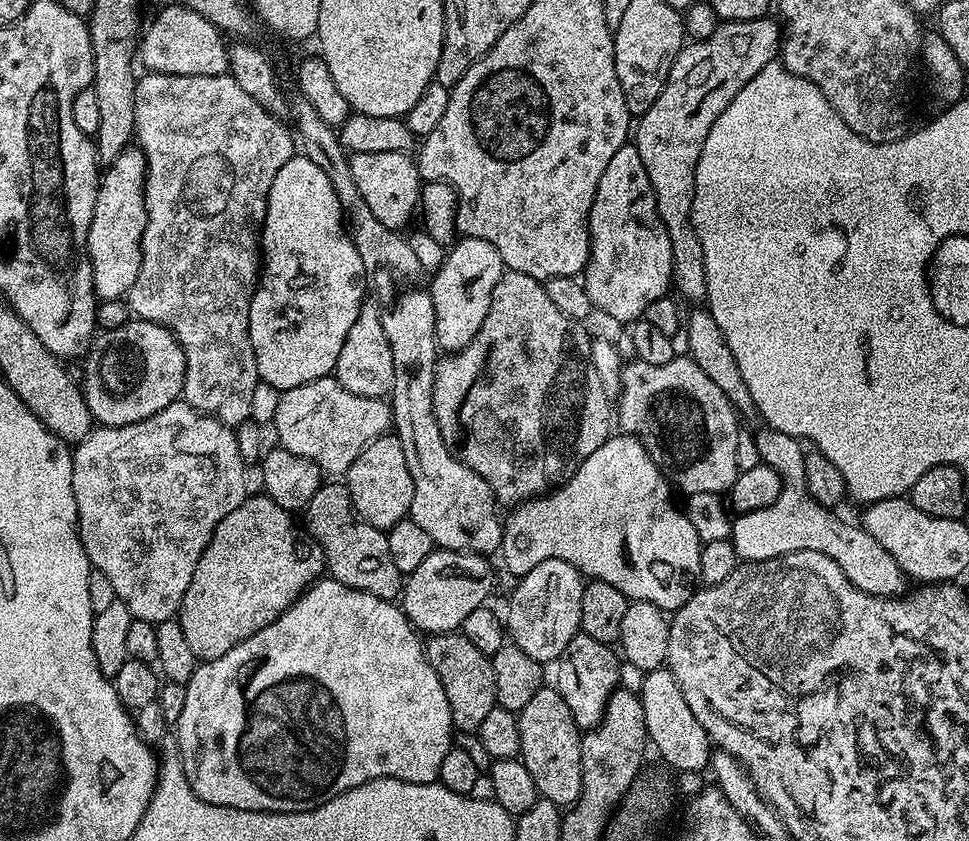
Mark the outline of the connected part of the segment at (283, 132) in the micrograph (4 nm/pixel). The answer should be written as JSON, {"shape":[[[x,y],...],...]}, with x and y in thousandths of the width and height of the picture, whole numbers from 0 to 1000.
{"shape":[[[153,86],[146,89],[140,98],[138,112],[138,150],[143,175],[149,177],[149,187],[153,194],[153,213],[149,215],[149,239],[151,240],[151,273],[144,289],[147,297],[147,316],[142,321],[142,331],[138,340],[134,340],[130,360],[137,377],[154,380],[174,390],[188,411],[192,426],[192,449],[188,467],[189,479],[208,495],[219,495],[230,504],[243,507],[258,496],[258,478],[262,470],[262,459],[270,453],[266,445],[266,435],[262,426],[262,416],[258,407],[258,359],[264,348],[266,329],[270,322],[270,276],[269,271],[277,244],[279,221],[283,221],[283,210],[287,202],[299,193],[303,184],[303,157],[288,138],[280,138],[250,102],[246,102],[238,88],[229,90],[181,90],[166,86]]]}

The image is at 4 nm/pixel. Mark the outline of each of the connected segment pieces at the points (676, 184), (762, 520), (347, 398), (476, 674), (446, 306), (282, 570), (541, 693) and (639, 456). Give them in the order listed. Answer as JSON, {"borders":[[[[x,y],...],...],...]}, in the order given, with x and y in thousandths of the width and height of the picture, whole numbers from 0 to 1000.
{"borders":[[[[797,21],[787,24],[771,24],[770,26],[743,26],[733,45],[715,48],[707,51],[700,69],[696,69],[696,78],[691,78],[691,88],[675,121],[664,130],[665,139],[654,147],[654,170],[658,183],[663,183],[663,197],[667,197],[667,207],[671,207],[671,221],[677,232],[677,244],[681,262],[691,278],[691,297],[693,298],[693,342],[702,346],[710,357],[725,358],[731,351],[729,345],[729,312],[724,312],[724,288],[720,288],[720,278],[714,268],[714,246],[716,245],[716,212],[720,188],[724,183],[724,169],[729,169],[729,159],[733,159],[733,150],[737,150],[741,136],[757,121],[757,112],[782,88],[791,77],[802,70],[807,57],[807,33]]],[[[784,507],[780,514],[780,537],[784,541],[781,542],[783,551],[795,554],[795,559],[801,561],[805,571],[805,586],[799,597],[795,597],[795,602],[761,612],[759,615],[761,618],[754,620],[753,643],[765,667],[794,666],[803,663],[807,659],[819,659],[824,654],[844,654],[844,659],[852,659],[852,663],[865,668],[865,678],[869,678],[869,683],[873,683],[873,687],[877,687],[877,692],[885,697],[885,702],[899,709],[922,711],[932,705],[929,703],[933,699],[935,686],[927,673],[927,668],[923,668],[923,663],[918,663],[918,659],[886,622],[874,623],[869,615],[862,614],[864,610],[860,605],[848,602],[835,587],[832,578],[832,549],[830,548],[832,533],[827,524],[815,516],[807,516],[798,509]]],[[[346,446],[333,447],[312,459],[292,463],[283,501],[288,532],[299,535],[312,545],[320,545],[331,562],[343,568],[354,567],[361,559],[365,545],[378,535],[382,526],[397,517],[405,509],[405,488],[396,473],[374,473],[361,468],[350,457]]],[[[474,750],[452,751],[441,757],[438,776],[448,792],[448,801],[452,801],[452,811],[456,811],[456,820],[460,820],[460,835],[464,835],[467,867],[476,872],[494,872],[502,849],[510,844],[512,836],[512,817],[510,816],[510,792],[507,784],[485,759]]],[[[488,281],[472,287],[467,295],[461,296],[453,321],[444,328],[450,407],[462,421],[476,419],[489,407],[489,397],[493,397],[493,392],[497,392],[497,383],[502,383],[510,340],[514,340],[522,322],[514,297],[506,293],[506,288]]],[[[276,587],[267,589],[257,589],[225,621],[208,663],[204,663],[204,673],[200,673],[200,687],[196,687],[196,697],[192,697],[184,736],[203,786],[229,782],[229,778],[246,768],[246,763],[279,744],[279,740],[286,737],[317,699],[335,684],[332,649],[328,649],[326,641],[309,622],[301,620],[302,610],[298,605],[284,599]]],[[[558,816],[535,848],[537,897],[535,902],[547,916],[554,943],[560,950],[579,958],[589,958],[601,939],[600,866],[588,849],[588,839],[580,835],[580,825],[570,816]]],[[[633,516],[594,556],[588,570],[569,585],[527,605],[528,615],[519,620],[520,639],[515,660],[520,660],[520,671],[528,687],[542,685],[555,673],[555,668],[583,666],[604,686],[630,692],[630,697],[647,709],[649,715],[671,716],[686,725],[703,723],[714,710],[722,690],[724,643],[709,608],[693,596],[693,585],[696,580],[690,567],[658,520]]]]}

